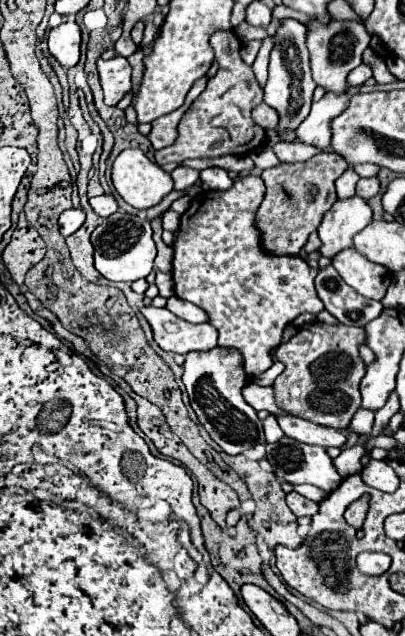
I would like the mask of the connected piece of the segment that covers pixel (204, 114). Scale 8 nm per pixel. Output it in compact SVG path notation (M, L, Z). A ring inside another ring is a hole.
M217 31L211 37L211 47L215 49L215 61L219 63L219 71L213 79L209 79L207 89L185 111L185 115L179 123L177 141L161 151L155 151L155 161L159 165L171 163L171 161L183 163L185 159L197 159L197 157L221 157L227 153L247 155L253 149L263 147L267 141L267 139L253 139L255 121L251 119L251 111L253 111L253 107L257 107L263 101L263 91L253 75L251 65L247 65L239 55L241 41L235 37L235 33ZM219 127L223 127L229 133L231 141L209 139L209 129L219 129Z

